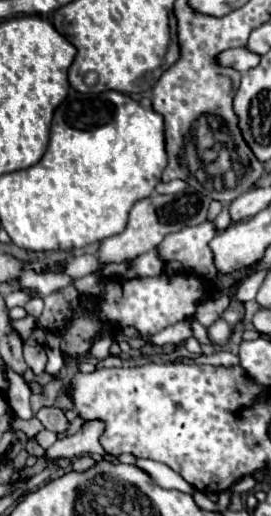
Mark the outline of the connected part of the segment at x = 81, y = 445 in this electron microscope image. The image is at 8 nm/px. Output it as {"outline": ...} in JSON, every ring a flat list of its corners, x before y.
{"outline":[[93,419,89,423,83,423,83,427,69,437,59,439,53,447,47,449,49,459,57,459,57,457,79,457,79,455,109,455,101,443,99,437,105,431,105,423,101,423,101,419]]}

